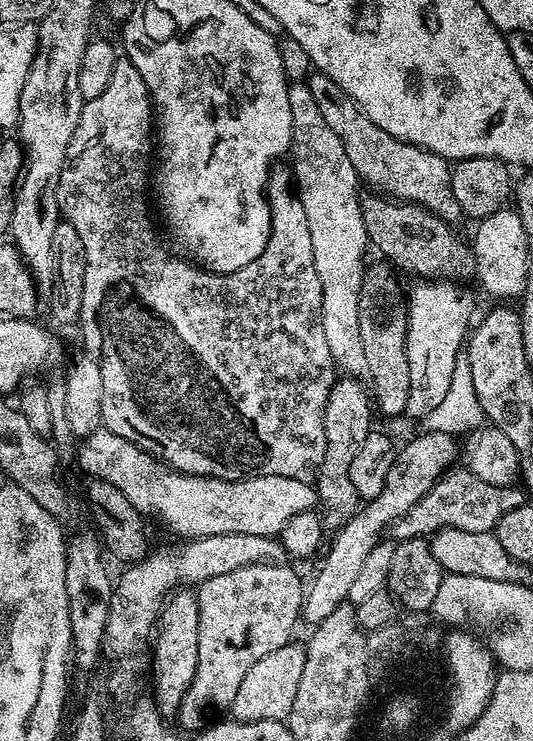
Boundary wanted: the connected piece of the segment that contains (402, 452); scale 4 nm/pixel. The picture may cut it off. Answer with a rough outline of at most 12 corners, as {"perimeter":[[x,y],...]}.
{"perimeter":[[421,431],[335,533],[303,623],[348,600],[366,554],[457,463],[451,432]]}

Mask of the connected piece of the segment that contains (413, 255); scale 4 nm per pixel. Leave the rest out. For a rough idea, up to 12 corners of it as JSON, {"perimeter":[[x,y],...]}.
{"perimeter":[[360,198],[368,243],[424,282],[465,282],[476,255],[449,221]]}

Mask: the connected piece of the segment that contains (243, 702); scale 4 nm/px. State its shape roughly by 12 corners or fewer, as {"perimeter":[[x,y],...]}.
{"perimeter":[[307,647],[258,658],[230,709],[241,724],[287,721]]}

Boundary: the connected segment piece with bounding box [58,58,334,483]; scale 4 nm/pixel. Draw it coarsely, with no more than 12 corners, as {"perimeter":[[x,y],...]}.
{"perimeter":[[114,62],[58,178],[102,424],[311,483],[334,365],[291,167],[266,250],[171,256]]}

